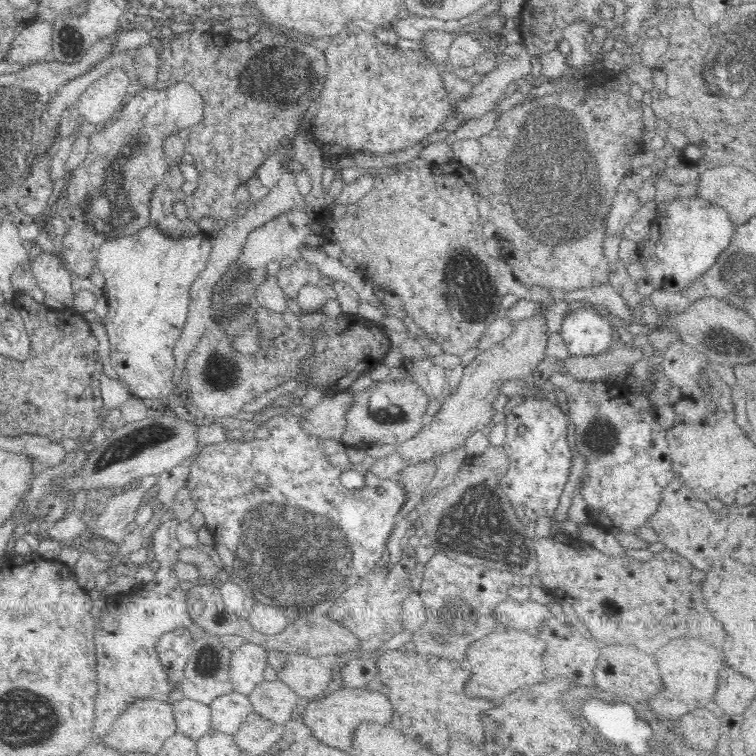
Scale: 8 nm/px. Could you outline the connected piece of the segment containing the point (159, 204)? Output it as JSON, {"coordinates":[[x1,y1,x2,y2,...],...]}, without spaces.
{"coordinates":[[158,186,152,194,150,200,150,212,152,212,152,221,159,230,164,231,166,237,170,239,178,239,186,230,184,222,180,222,174,216,174,203,178,202,181,197,171,190,168,186]]}

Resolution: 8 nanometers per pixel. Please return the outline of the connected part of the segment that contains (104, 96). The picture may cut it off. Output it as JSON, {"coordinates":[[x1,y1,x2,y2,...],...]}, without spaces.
{"coordinates":[[122,69,110,71,102,80,97,79,91,83,82,93,82,98,76,101,74,108,80,110,83,120,98,126,122,106,128,82,128,75]]}

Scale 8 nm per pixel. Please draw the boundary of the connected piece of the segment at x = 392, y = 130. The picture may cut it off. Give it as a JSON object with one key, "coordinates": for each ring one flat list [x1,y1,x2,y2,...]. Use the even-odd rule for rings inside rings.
{"coordinates":[[364,30,350,31,350,34,334,38,329,46,328,50,324,50,324,58,330,60,330,84,324,84,318,98,317,118,311,124,310,133,315,148,321,148,325,158,347,155,348,152,382,154,392,148,398,150,404,146,414,146,437,131,450,116,452,100,444,89,436,63,430,61,424,51,401,50,396,45,386,45]]}

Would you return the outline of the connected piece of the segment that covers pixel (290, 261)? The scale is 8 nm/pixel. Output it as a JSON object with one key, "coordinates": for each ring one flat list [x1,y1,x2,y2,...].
{"coordinates":[[292,250,284,260,270,261,270,266,278,270,276,279,282,291,289,298,297,298,299,289,308,283,314,284,319,288,324,285,331,285,331,278,323,274,315,265,308,263,298,250]]}

